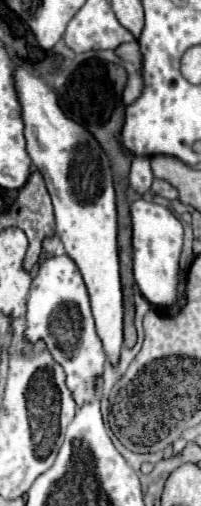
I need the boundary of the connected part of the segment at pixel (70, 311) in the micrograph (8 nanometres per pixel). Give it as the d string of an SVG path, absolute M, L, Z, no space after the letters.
M55 256L41 262L39 274L29 290L25 322L25 340L29 344L39 340L45 342L49 354L65 372L65 384L71 390L77 408L93 402L97 382L101 380L105 368L105 350L95 332L95 320L83 276L69 256Z

